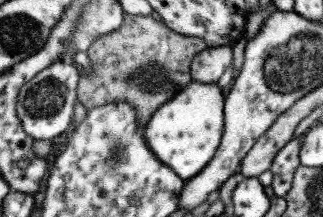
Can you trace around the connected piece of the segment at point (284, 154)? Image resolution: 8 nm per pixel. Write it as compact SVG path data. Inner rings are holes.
M302 136L292 138L278 151L270 167L273 173L270 193L284 197L293 183L294 172L300 167L299 153L302 147Z

